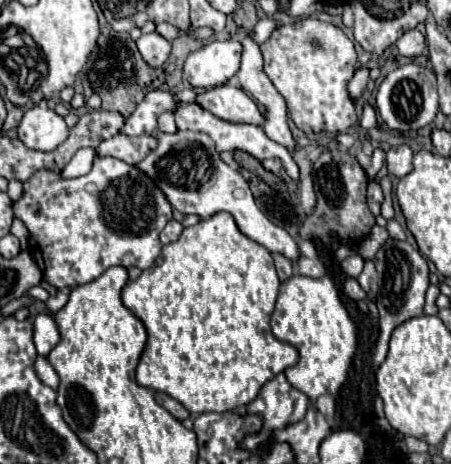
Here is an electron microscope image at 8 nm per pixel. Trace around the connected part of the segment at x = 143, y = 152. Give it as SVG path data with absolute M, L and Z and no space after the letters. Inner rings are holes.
M115 134L113 138L101 142L95 152L97 156L111 156L119 158L127 164L141 162L151 150L157 148L157 134L141 134L141 136L127 136L127 134Z

